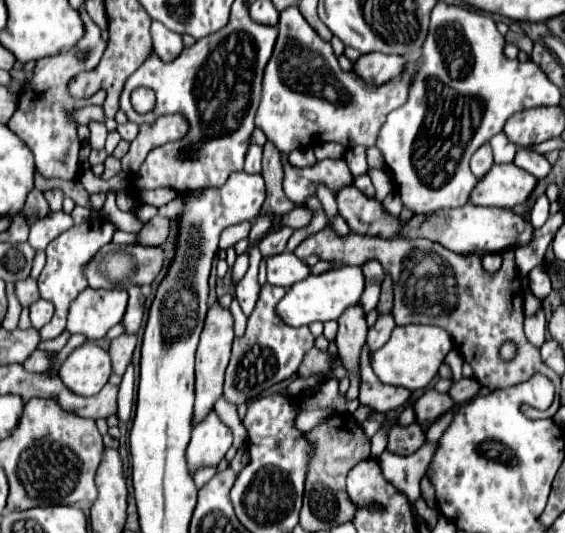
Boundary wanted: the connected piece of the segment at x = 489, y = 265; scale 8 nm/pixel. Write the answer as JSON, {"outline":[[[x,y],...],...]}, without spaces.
{"outline":[[[493,252],[493,254],[483,254],[483,266],[485,270],[499,270],[503,264],[502,255],[499,252]]]}

